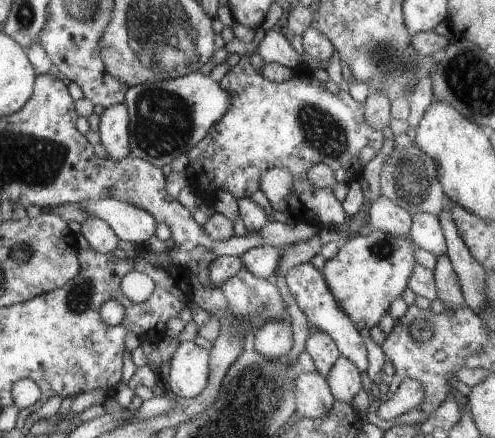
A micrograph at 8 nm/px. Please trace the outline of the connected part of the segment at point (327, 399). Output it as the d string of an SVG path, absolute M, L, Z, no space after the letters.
M300 367L292 392L295 394L298 417L324 419L335 403L328 381L318 372L306 373Z

